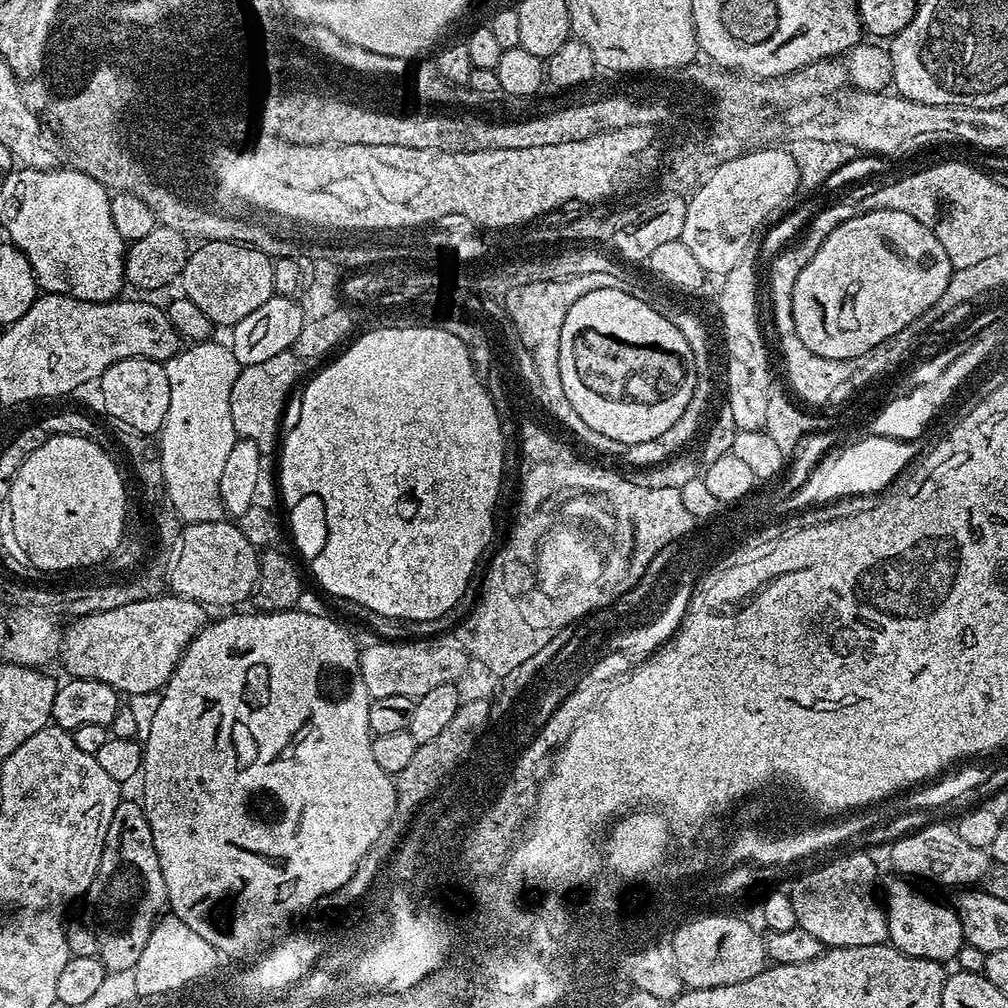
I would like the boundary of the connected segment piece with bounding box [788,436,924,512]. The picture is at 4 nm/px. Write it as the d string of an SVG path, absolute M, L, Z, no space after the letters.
M870 436L863 440L845 443L835 454L824 456L821 470L812 471L804 480L801 492L789 501L789 511L808 508L811 504L828 504L831 500L840 500L843 496L868 496L883 491L901 471L917 459L924 446L915 440L898 440L888 437Z

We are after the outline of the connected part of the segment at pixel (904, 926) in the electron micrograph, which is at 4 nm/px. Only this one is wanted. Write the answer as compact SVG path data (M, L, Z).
M896 878L888 888L887 943L902 954L914 958L926 958L941 962L955 961L956 954L964 942L962 922L956 917L955 907L939 904L928 892L923 892L919 883L908 878Z

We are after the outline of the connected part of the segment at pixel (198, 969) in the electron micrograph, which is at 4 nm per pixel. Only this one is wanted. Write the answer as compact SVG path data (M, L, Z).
M171 914L161 915L150 930L146 947L138 957L136 967L132 969L136 995L146 995L176 987L176 984L184 983L184 980L199 976L208 967L216 966L217 962L218 953L210 946L210 942L206 942L206 938L198 938L198 934L194 934L194 930L190 930L190 926L182 922L182 918Z

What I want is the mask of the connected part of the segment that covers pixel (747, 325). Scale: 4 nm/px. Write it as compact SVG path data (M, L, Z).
M745 258L723 277L720 288L720 320L724 323L724 348L728 351L728 404L764 404L764 388L773 369L768 364L768 348L760 333L756 313L756 268Z

